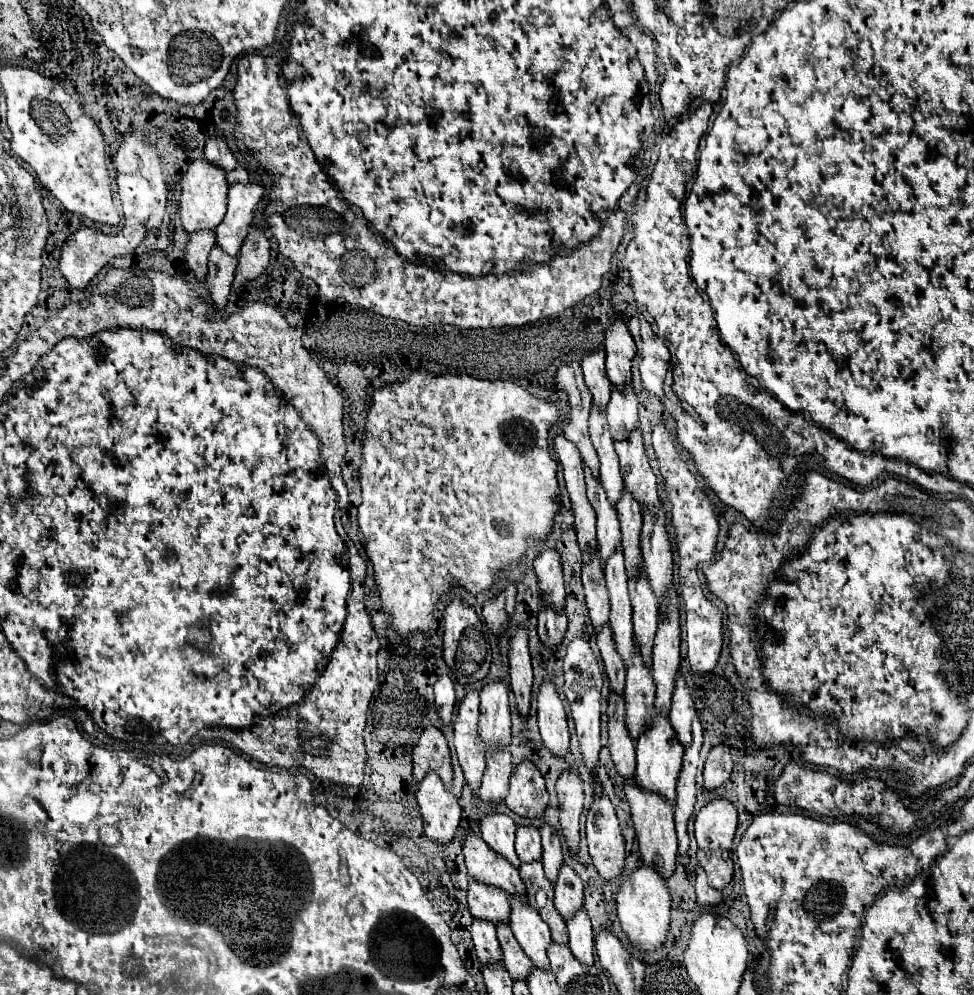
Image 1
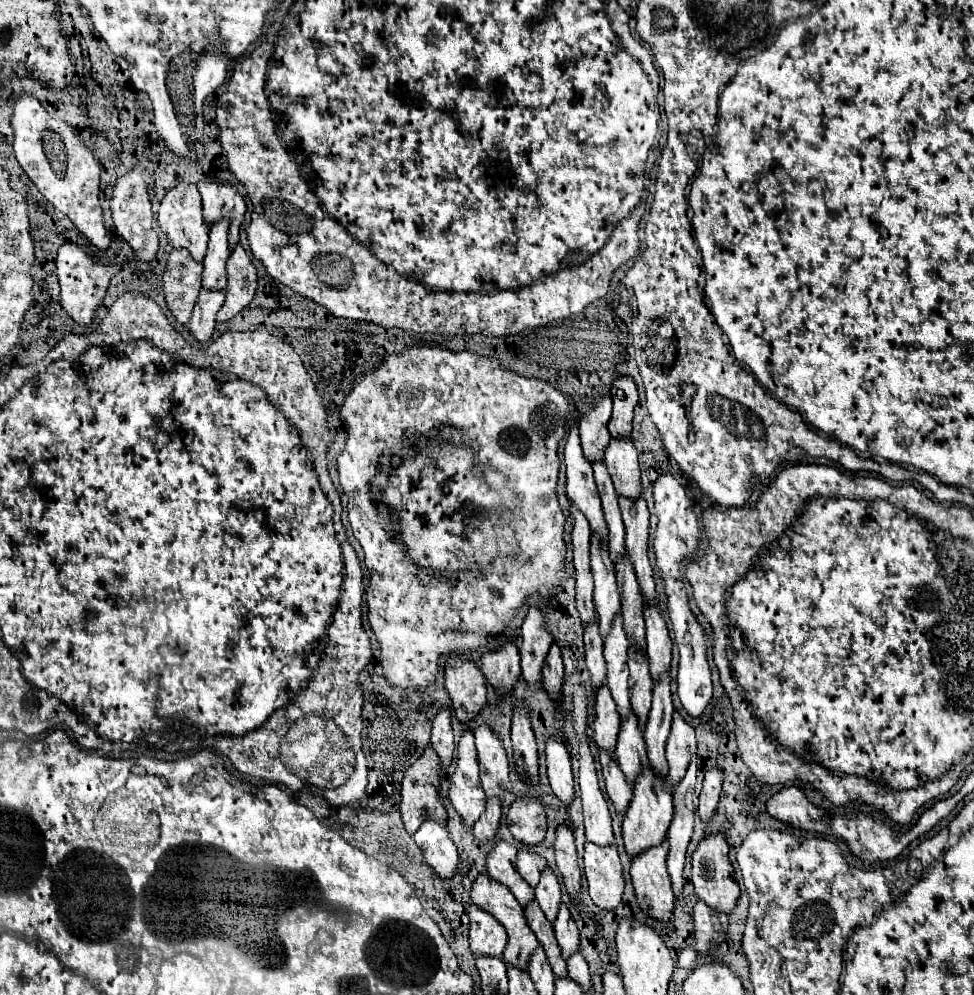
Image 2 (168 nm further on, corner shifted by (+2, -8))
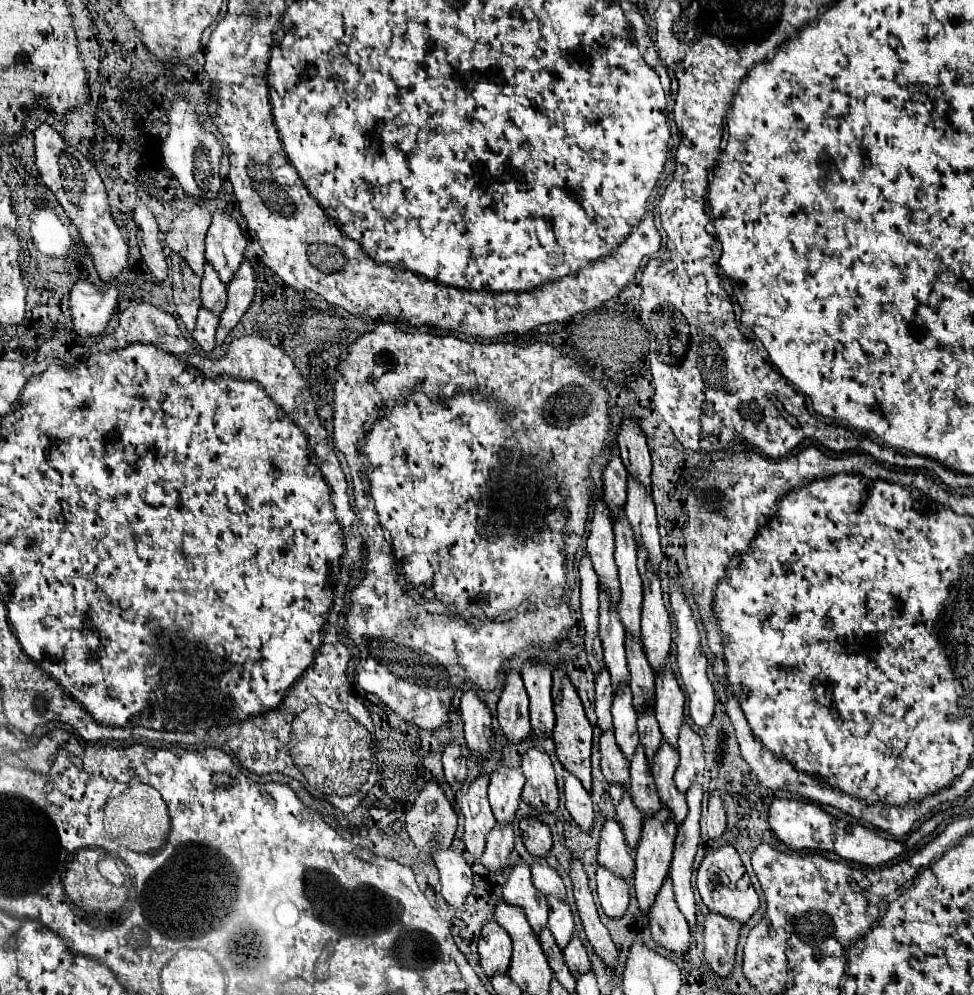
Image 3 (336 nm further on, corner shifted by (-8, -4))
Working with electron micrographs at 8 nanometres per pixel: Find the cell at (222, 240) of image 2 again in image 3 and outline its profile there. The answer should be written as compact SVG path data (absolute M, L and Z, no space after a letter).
M206 264L204 278L202 278L202 306L208 306L208 310L222 312L226 308L226 298L228 298L228 286L220 280L218 272Z

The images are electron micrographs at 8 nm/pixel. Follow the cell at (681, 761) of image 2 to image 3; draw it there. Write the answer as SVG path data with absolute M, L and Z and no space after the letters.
M686 722L680 728L678 736L678 752L680 752L680 764L674 774L676 788L686 794L686 790L694 782L702 782L704 776L704 746L700 734L696 734Z

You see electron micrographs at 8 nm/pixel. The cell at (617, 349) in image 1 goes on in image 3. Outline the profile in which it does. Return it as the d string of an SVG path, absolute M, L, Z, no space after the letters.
M624 418L618 434L618 448L622 462L628 472L638 476L638 480L650 488L650 452L646 446L646 436L634 418Z

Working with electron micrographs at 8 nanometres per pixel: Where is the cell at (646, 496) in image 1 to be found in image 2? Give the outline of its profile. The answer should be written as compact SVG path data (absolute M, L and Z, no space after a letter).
M620 496L622 520L626 526L626 552L630 562L634 564L634 572L638 576L638 584L642 588L642 598L648 606L654 606L654 578L648 560L648 506L644 498L628 500Z

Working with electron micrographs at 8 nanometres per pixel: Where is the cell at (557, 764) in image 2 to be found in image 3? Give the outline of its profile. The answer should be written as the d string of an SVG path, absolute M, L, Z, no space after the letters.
M570 772L564 778L564 796L566 796L566 808L568 808L570 816L576 820L576 824L582 830L590 830L592 828L592 820L594 820L590 794L580 784L580 780Z

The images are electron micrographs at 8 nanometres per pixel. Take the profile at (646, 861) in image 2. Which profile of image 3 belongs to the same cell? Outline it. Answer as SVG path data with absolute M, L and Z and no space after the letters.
M666 876L660 892L656 894L654 904L648 912L650 918L650 930L652 938L672 952L686 952L690 944L690 926L684 920L684 914L680 914L678 904L674 900L672 880Z

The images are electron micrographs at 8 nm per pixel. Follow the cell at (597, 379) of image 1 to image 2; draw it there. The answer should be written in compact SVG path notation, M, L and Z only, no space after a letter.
M604 396L580 420L582 450L590 462L602 460L602 452L606 452L606 444L610 444L610 432L608 432L610 412L612 412L612 398Z

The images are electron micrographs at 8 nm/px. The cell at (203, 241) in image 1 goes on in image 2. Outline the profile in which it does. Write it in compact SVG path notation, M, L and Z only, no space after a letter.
M186 248L170 252L162 288L166 294L166 304L178 324L188 324L192 316L192 308L202 288L200 278L202 278L202 264L194 262L190 252L186 252Z

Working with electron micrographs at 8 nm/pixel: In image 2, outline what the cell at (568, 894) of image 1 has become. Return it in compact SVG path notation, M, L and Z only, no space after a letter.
M566 904L560 906L558 918L554 922L554 934L556 934L556 940L558 940L558 946L562 950L564 960L568 960L574 952L578 952L578 948L580 948L578 928L576 928L576 922L572 920Z

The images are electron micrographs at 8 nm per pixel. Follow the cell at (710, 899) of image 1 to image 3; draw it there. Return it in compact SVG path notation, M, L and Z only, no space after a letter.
M710 912L704 920L704 958L718 976L728 976L734 966L740 922Z

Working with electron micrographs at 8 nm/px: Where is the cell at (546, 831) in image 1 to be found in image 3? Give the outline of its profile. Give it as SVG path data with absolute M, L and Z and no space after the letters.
M548 896L548 906L550 906L548 928L552 930L556 944L560 948L564 948L564 944L568 944L568 940L572 938L572 932L574 932L574 916L564 898Z

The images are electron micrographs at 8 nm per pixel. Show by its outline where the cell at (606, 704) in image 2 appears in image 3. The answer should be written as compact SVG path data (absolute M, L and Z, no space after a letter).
M604 730L600 736L600 766L604 778L612 784L618 782L628 788L630 780L630 762L622 754L620 746L616 744L614 730Z

